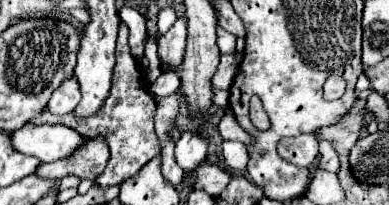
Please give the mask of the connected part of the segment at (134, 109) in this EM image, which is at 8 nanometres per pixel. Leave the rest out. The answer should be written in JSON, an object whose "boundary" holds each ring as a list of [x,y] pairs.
{"boundary":[[[125,23],[119,25],[119,39],[117,39],[117,65],[115,65],[115,73],[113,73],[113,87],[111,87],[111,95],[105,101],[103,109],[99,113],[95,113],[93,117],[87,117],[85,121],[77,121],[77,117],[73,117],[71,113],[67,113],[65,117],[53,117],[49,111],[41,113],[41,117],[35,117],[33,121],[37,123],[63,123],[69,125],[71,129],[75,129],[81,137],[89,139],[95,135],[101,135],[107,139],[109,149],[111,149],[111,159],[105,167],[105,171],[95,179],[97,185],[107,187],[107,185],[119,185],[125,179],[133,177],[137,173],[137,169],[141,169],[141,165],[145,165],[149,159],[153,159],[159,151],[159,139],[155,135],[155,127],[153,127],[153,117],[155,117],[155,101],[151,97],[151,93],[147,89],[141,89],[141,69],[135,57],[131,57],[129,53],[129,45],[127,45],[127,37],[129,37],[129,29]]]}

